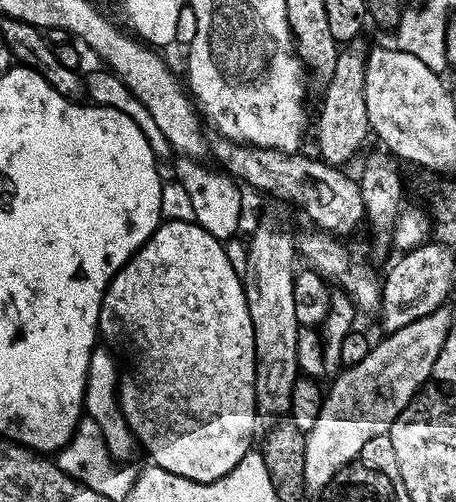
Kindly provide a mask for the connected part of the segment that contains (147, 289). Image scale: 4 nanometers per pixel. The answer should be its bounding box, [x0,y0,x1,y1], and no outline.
[98,220,258,482]

